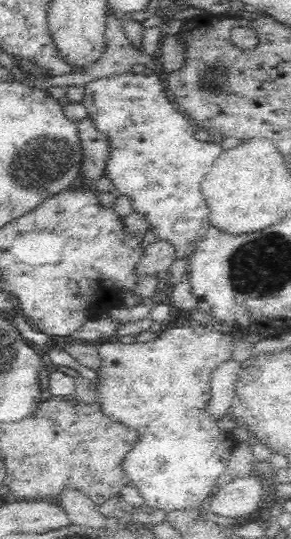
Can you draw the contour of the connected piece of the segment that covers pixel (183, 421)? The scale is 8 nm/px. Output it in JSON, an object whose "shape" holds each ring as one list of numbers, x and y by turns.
{"shape":[[194,324,190,327,166,327,165,330,160,333,157,340,147,342,136,341,135,343,121,343,112,340,112,342,103,344,103,346,97,346,97,349,99,349,101,359,103,359,103,369,97,371,97,402,101,403,103,411,105,411,113,421,127,423,127,425,139,430,139,433,141,433,141,440,137,442,137,445,131,448,131,452,127,454,126,460,123,462,123,467,125,467,127,475,129,475,130,483,137,488,139,494,141,494,145,500,144,504,153,508,153,510,161,510,163,512,167,512,171,509,201,507,202,505,206,505,209,496,211,496,211,494,215,492,215,488,219,486,217,479,222,472,226,470,226,464,231,458,233,447,237,445,231,432,226,432,225,430,221,432,219,427,217,427,217,420,214,420,214,418,211,418,204,413,210,397,209,376,211,376,211,372,213,372,219,364,227,362,227,360,231,358,233,350,235,349,233,339,207,325]]}

